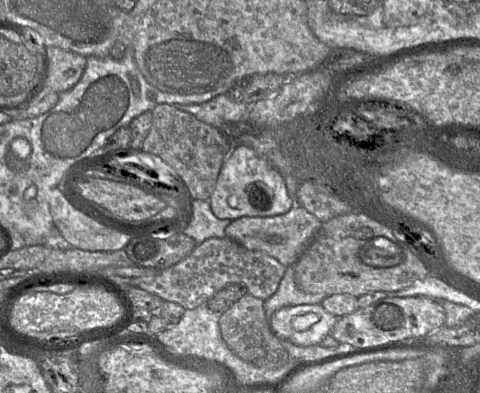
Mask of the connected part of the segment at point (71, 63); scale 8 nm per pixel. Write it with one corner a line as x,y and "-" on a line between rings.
47,47
48,76
45,83
57,93
73,88
86,68
86,57
59,47

